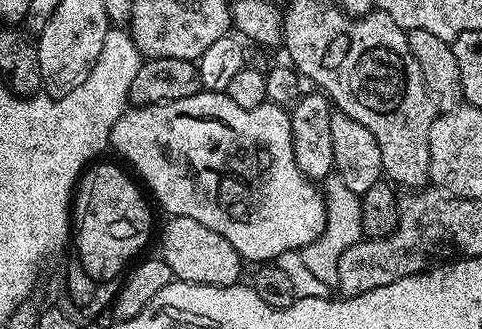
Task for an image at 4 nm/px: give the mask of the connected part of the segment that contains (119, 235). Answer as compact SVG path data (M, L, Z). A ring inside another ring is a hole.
M101 163L86 168L75 189L75 254L83 270L87 270L87 274L98 282L116 281L134 263L135 258L142 255L140 252L153 232L150 201L138 181L120 163Z

